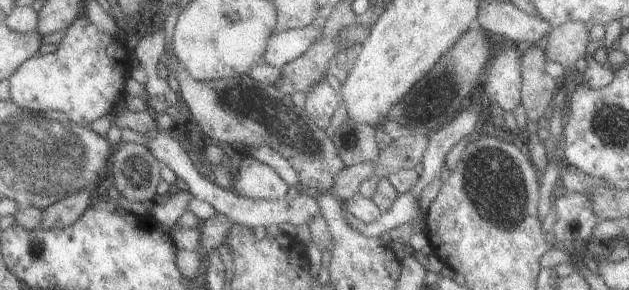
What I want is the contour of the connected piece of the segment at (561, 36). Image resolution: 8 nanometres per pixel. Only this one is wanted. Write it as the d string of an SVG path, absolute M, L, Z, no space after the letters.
M565 22L553 27L542 45L547 60L562 64L569 70L584 57L589 41L589 29L583 22Z

